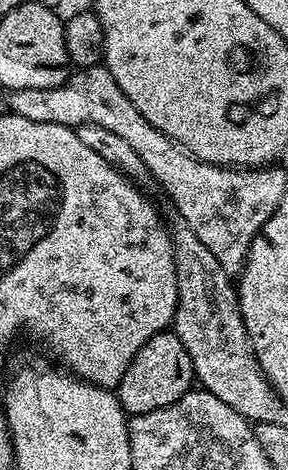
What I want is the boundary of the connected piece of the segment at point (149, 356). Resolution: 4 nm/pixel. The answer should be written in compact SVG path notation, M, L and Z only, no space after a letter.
M173 331L156 333L143 347L139 347L139 355L131 359L131 367L123 375L116 387L117 400L126 414L146 413L159 407L167 407L175 403L184 393L194 388L195 378L191 358L183 343Z

